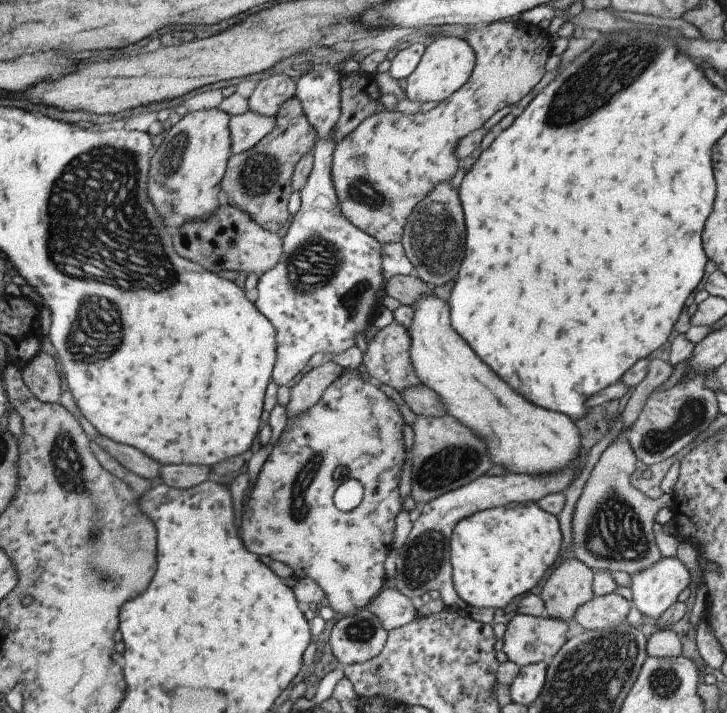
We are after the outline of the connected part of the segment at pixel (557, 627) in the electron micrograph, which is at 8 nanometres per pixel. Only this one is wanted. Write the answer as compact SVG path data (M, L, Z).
M517 614L506 625L503 652L508 657L508 661L520 667L541 661L546 662L548 658L552 659L567 642L568 632L569 622L564 620Z

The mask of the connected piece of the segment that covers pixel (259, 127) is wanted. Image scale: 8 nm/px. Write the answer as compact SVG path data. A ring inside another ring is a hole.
M247 111L242 115L232 115L229 119L231 133L231 155L241 154L253 148L276 125L275 116L262 116L258 112Z

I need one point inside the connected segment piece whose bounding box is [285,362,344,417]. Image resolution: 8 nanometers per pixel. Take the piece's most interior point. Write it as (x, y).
(307, 391)

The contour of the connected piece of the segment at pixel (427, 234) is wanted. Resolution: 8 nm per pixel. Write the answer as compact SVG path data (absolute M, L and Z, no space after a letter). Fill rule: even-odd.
M440 182L432 186L430 194L418 202L414 211L408 216L402 232L402 245L408 260L414 266L411 275L431 288L444 286L446 282L454 280L458 276L462 254L464 254L464 214L458 200L459 190L452 190L451 182ZM462 222L462 232L458 230L458 224Z

